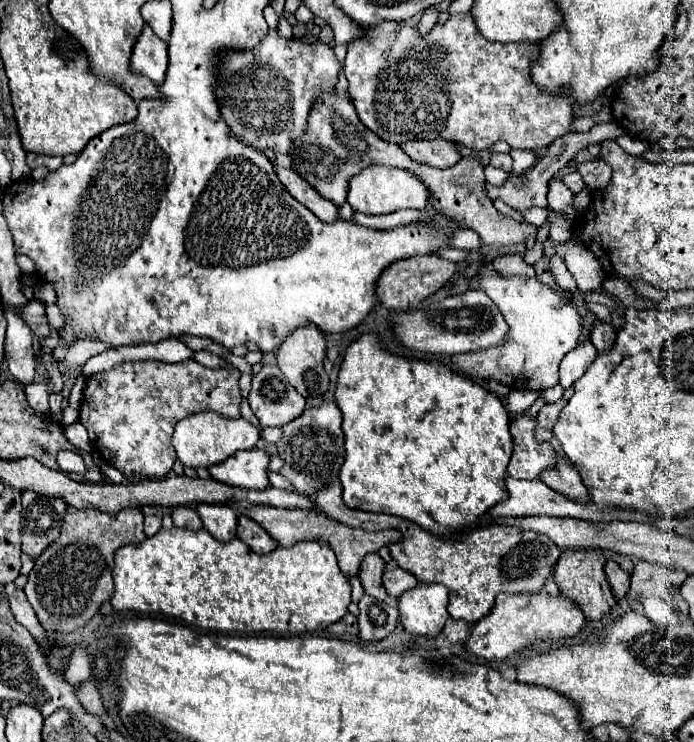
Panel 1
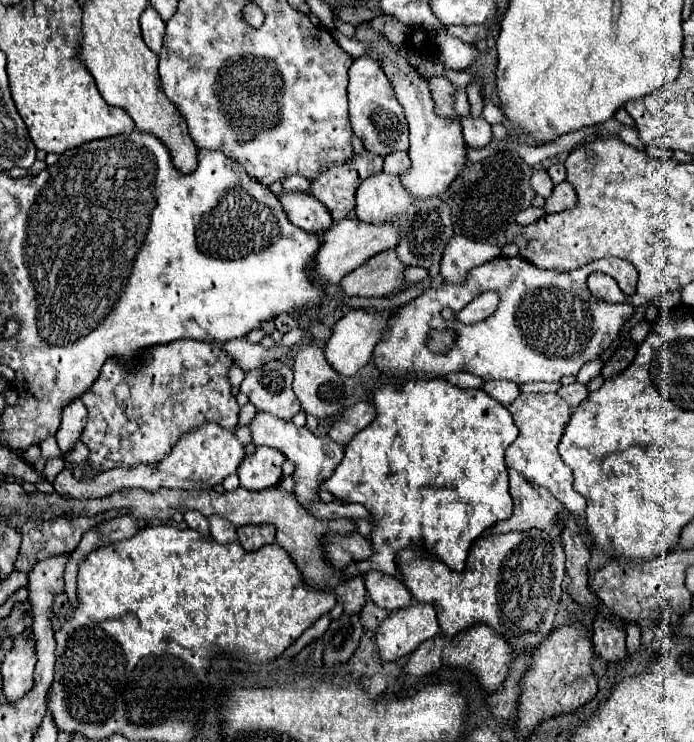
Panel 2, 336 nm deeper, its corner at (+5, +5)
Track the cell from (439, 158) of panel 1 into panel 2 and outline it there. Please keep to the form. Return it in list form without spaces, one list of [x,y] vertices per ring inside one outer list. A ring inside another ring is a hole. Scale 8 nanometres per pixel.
[[[392,152],[384,158],[384,172],[400,176],[400,172],[406,172],[410,168],[408,152]]]

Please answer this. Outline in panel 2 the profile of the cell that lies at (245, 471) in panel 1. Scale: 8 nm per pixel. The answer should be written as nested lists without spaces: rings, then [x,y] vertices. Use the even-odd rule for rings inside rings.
[[[256,446],[256,452],[250,458],[244,458],[244,462],[238,468],[240,486],[248,490],[264,490],[270,486],[276,486],[280,482],[284,454],[280,450],[274,450],[270,446]]]

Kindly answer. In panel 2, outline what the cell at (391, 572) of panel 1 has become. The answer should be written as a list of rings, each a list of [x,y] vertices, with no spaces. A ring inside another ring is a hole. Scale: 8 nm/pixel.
[[[372,570],[364,576],[366,588],[370,598],[374,600],[376,606],[386,608],[386,610],[398,610],[398,608],[406,608],[408,604],[412,604],[412,596],[406,590],[406,586],[402,582],[398,582],[396,578],[390,576],[382,576],[380,572]]]

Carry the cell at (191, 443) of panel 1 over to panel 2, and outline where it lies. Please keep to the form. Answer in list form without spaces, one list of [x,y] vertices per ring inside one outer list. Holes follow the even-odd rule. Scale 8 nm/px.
[[[204,424],[188,434],[184,434],[172,452],[158,462],[156,466],[136,466],[136,468],[112,468],[96,474],[88,480],[76,480],[68,468],[64,468],[52,482],[55,492],[68,498],[104,498],[120,488],[142,488],[142,490],[160,490],[160,488],[178,488],[178,490],[210,490],[216,484],[222,484],[226,476],[234,474],[244,460],[244,446],[238,442],[232,430],[224,430],[218,424]]]

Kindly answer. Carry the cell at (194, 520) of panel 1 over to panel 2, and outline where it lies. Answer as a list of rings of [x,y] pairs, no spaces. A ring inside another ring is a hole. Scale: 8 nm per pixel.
[[[188,510],[188,512],[184,514],[184,518],[186,518],[186,524],[188,524],[192,530],[196,530],[196,532],[200,532],[200,534],[208,534],[208,532],[210,532],[208,518],[202,516],[200,512],[196,512],[196,510]]]

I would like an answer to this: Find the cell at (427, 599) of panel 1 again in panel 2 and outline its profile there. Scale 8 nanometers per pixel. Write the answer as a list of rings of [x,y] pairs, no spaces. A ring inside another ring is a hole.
[[[412,602],[408,608],[390,612],[376,630],[376,644],[382,662],[394,662],[414,652],[424,640],[440,632],[436,610],[430,604]]]

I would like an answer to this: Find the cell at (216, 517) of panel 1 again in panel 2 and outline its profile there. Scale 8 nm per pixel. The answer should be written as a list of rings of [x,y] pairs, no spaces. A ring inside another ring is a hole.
[[[210,516],[210,536],[220,544],[234,542],[236,540],[236,526],[220,516]]]

